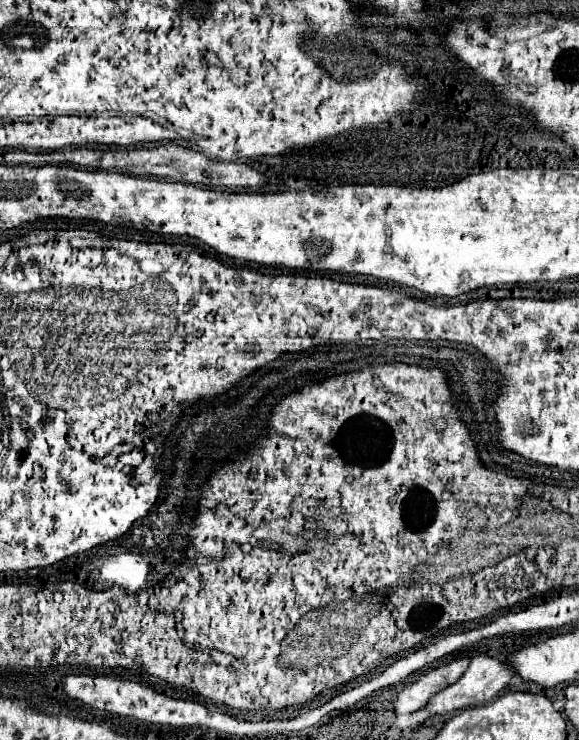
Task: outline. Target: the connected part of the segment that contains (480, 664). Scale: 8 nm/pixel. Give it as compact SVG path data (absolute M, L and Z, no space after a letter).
M475 656L475 658L471 658L469 670L461 676L461 682L455 682L451 686L447 686L445 690L441 690L439 694L435 694L433 702L429 702L425 708L431 714L447 714L453 710L461 710L461 708L469 708L469 706L477 706L477 704L487 704L503 688L509 686L513 676L515 676L515 670L511 668L511 664L507 660L499 660L499 658L491 658L491 656Z

